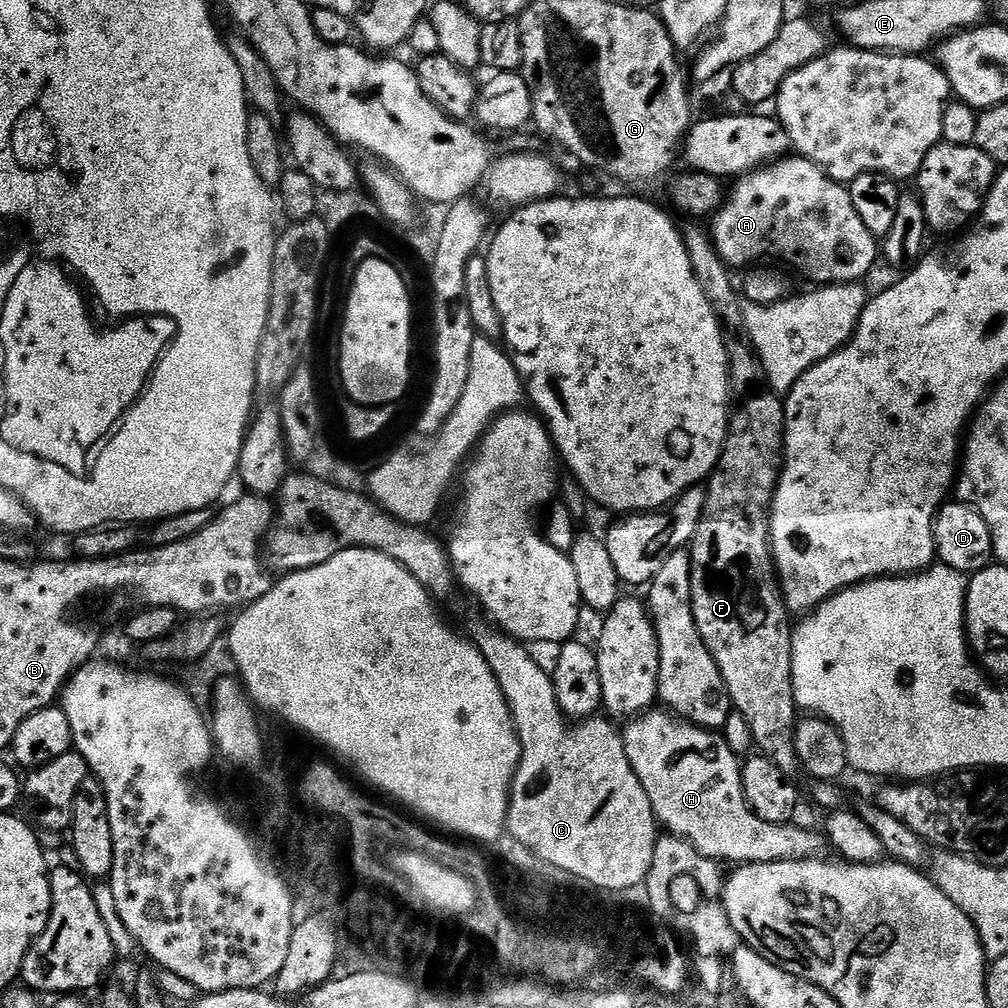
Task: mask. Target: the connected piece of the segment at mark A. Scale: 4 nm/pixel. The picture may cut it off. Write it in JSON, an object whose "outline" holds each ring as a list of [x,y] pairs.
{"outline":[[[792,154],[747,172],[733,184],[736,185],[730,188],[720,211],[710,220],[711,242],[729,269],[747,269],[759,265],[756,264],[759,260],[781,260],[794,271],[801,272],[806,279],[813,280],[813,285],[827,286],[863,281],[863,276],[875,266],[876,260],[878,264],[877,237],[862,226],[854,202],[850,202],[847,187],[830,179],[813,160]]]}

